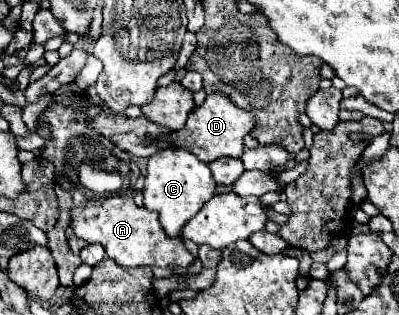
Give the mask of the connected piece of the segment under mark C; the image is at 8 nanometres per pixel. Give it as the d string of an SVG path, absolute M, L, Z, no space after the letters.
M164 148L148 158L148 172L144 184L144 206L158 212L164 232L172 238L180 236L186 222L196 216L202 206L216 194L216 182L208 164L200 162L194 154L180 148Z

